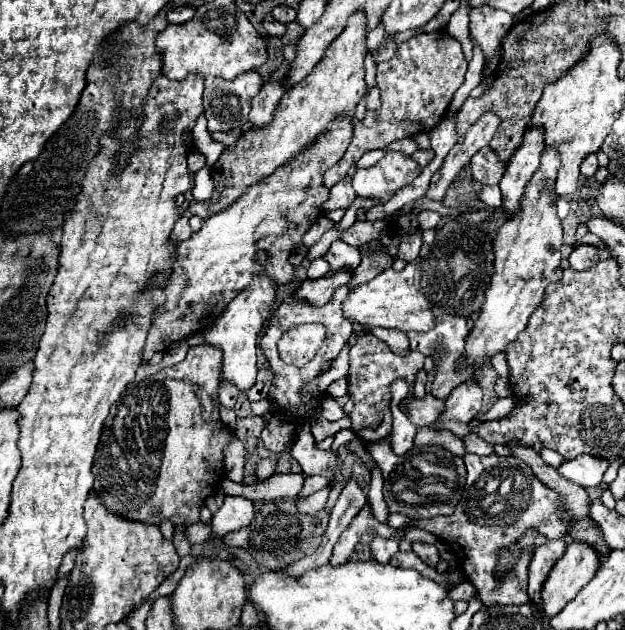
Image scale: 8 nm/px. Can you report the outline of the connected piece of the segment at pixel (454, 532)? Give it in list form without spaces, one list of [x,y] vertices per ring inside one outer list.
[[[466,453],[464,463],[468,469],[468,481],[454,513],[448,517],[432,519],[412,517],[408,525],[396,529],[394,537],[376,537],[370,543],[372,559],[388,563],[388,559],[398,551],[400,539],[404,539],[406,531],[414,525],[436,535],[438,539],[444,539],[454,549],[464,577],[476,587],[486,607],[524,605],[528,603],[528,565],[534,549],[528,549],[522,557],[518,557],[518,565],[514,565],[514,571],[506,573],[502,579],[496,579],[498,553],[514,545],[514,541],[518,541],[518,537],[522,537],[526,529],[538,529],[538,533],[542,533],[542,537],[546,539],[568,539],[576,519],[566,511],[564,499],[560,499],[556,491],[550,491],[550,487],[538,481],[532,469],[524,461],[518,461],[518,457],[478,457],[474,453]]]

